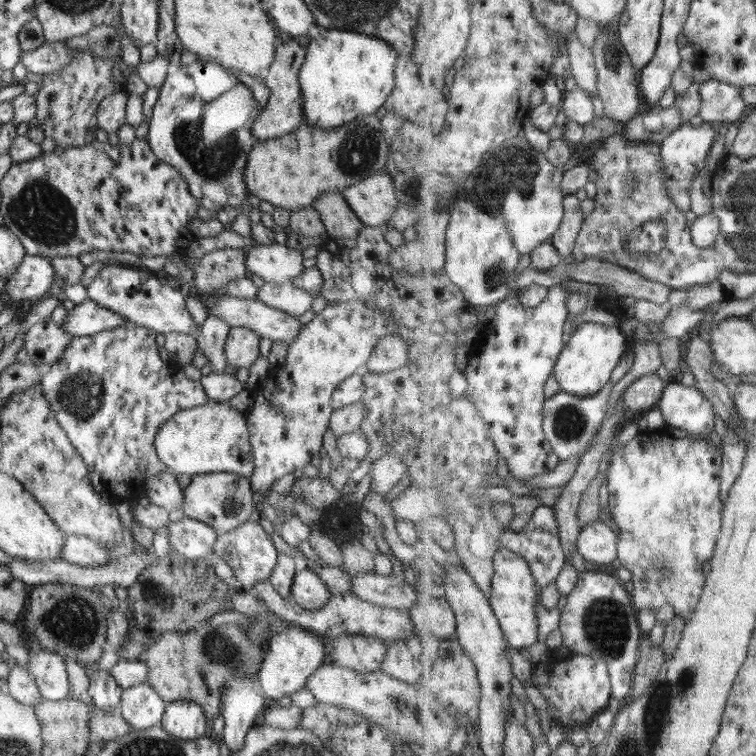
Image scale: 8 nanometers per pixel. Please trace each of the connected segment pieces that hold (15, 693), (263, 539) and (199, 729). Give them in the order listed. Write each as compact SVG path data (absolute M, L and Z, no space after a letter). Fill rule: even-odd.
M16 665L11 668L4 680L4 686L5 691L12 695L13 699L25 705L37 706L44 699L34 677L26 667Z
M250 520L232 530L218 533L207 560L207 569L229 588L252 591L254 585L269 578L276 566L278 553L272 535L260 523Z
M178 700L167 703L161 727L175 738L192 740L207 732L207 716L194 701Z

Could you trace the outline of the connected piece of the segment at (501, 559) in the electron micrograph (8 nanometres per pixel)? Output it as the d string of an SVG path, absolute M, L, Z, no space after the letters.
M502 547L496 555L496 576L491 596L496 614L502 621L511 646L526 648L541 642L540 607L543 604L543 586L534 572L532 563L511 548Z

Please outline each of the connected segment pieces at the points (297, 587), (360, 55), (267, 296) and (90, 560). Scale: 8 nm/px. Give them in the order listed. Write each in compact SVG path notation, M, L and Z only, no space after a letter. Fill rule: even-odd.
M298 567L291 586L291 598L305 610L324 608L331 597L324 581L310 568Z
M322 27L319 35L310 39L306 48L305 61L299 72L305 114L304 123L322 127L322 130L334 130L334 127L349 123L357 116L376 113L395 87L395 66L400 59L400 54L380 37Z
M265 283L259 288L257 298L269 307L299 318L312 308L313 296L305 289L290 283Z
M68 536L61 552L61 558L72 564L95 567L109 562L111 554L96 539Z

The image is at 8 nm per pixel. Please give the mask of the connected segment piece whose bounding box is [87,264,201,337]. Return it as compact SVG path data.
M105 266L87 286L88 299L96 302L118 316L140 327L152 329L157 334L185 333L194 337L200 333L190 312L186 309L184 293L174 282L162 284L160 277L152 270L143 270L140 266Z

